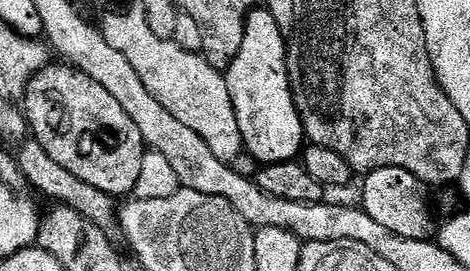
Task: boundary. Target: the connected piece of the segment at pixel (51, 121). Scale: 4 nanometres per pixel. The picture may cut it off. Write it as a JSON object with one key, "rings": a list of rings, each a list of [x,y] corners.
{"rings":[[[51,65],[38,71],[26,86],[24,114],[33,138],[44,145],[44,149],[48,149],[48,157],[52,157],[52,161],[64,165],[64,169],[68,169],[68,173],[72,173],[80,181],[111,197],[129,196],[140,177],[140,164],[144,162],[148,150],[146,142],[140,137],[140,129],[132,125],[132,117],[124,113],[124,108],[116,102],[112,93],[108,93],[108,89],[104,89],[104,85],[96,85],[92,77],[88,77],[83,71],[77,71],[75,67],[58,66],[62,67]]]}

